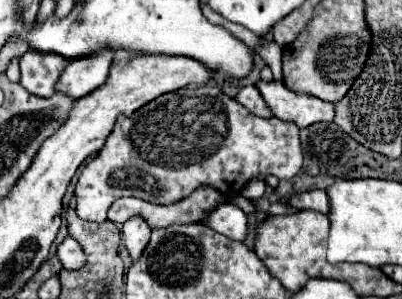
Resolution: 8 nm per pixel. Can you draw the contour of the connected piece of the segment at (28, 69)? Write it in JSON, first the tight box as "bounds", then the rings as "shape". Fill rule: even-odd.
{"bounds":[20,51,66,97],"shape":[[[32,51],[24,53],[20,57],[20,71],[22,71],[20,85],[38,97],[50,97],[54,95],[54,85],[64,67],[66,61],[60,55],[32,53]]]}

